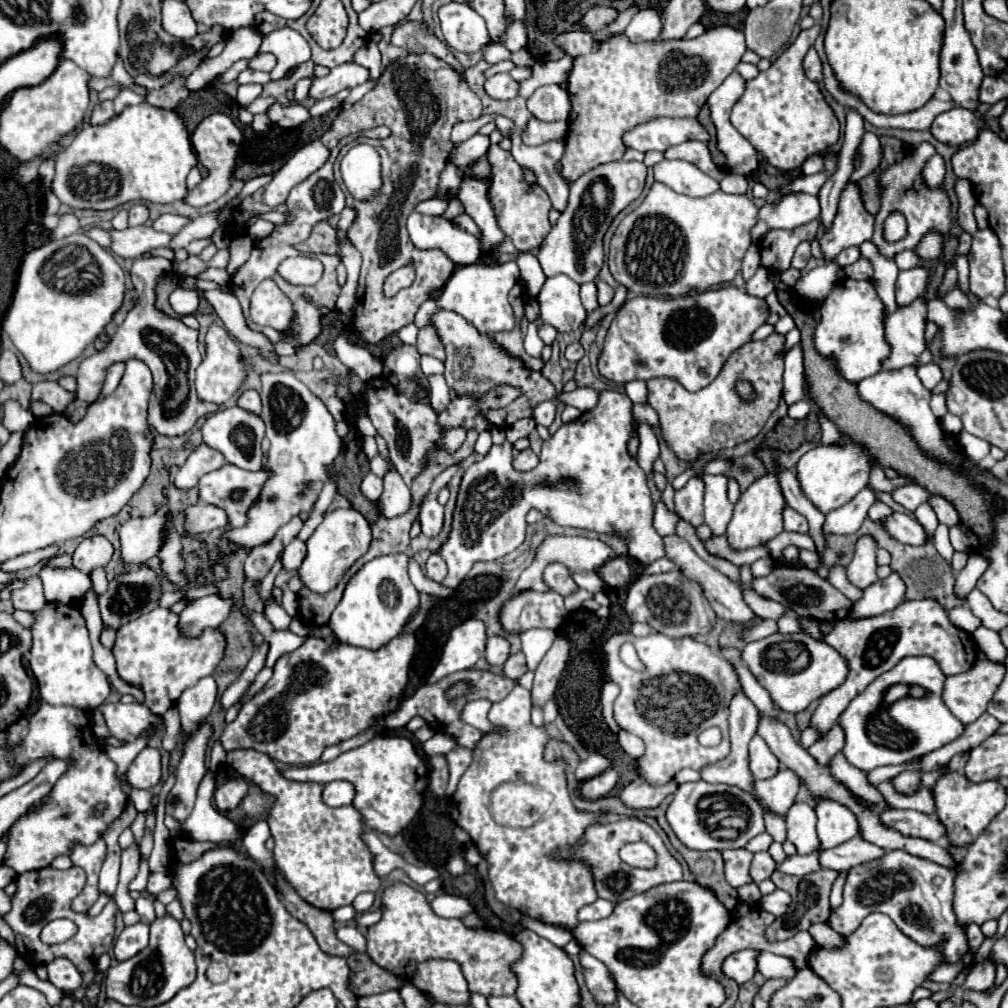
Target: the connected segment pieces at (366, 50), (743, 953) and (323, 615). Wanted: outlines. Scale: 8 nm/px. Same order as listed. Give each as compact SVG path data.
M368 42L364 48L360 48L354 54L354 62L360 66L366 66L370 70L370 78L378 80L378 76L382 74L382 62L380 62L380 50L376 46L376 42Z
M740 950L732 956L728 956L722 964L722 972L736 980L738 984L744 984L748 980L752 980L752 976L756 974L756 956L760 952L752 952L752 950Z
M342 582L328 594L316 594L308 588L302 588L298 592L298 598L300 598L300 606L298 606L300 618L308 624L326 626L332 616L332 610L338 606L342 598Z

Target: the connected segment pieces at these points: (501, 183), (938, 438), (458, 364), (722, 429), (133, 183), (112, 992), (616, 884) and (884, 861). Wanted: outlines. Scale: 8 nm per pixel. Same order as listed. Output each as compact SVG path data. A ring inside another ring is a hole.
M498 144L490 146L486 160L492 168L492 188L490 188L490 204L494 208L498 226L502 232L514 242L514 246L522 252L534 250L542 244L544 236L550 230L548 222L548 212L552 208L548 194L536 184L536 188L524 188L524 168L512 160L512 154L502 150Z
M908 366L908 368L900 368L896 372L878 372L874 376L864 378L858 384L858 392L862 396L862 400L870 402L874 408L878 408L884 414L890 414L892 418L900 420L904 426L908 426L908 430L912 432L912 436L916 438L918 446L928 452L932 458L946 462L950 466L954 466L956 470L964 470L960 464L960 458L946 446L944 436L942 436L942 428L938 418L932 414L928 402L930 402L930 390L926 390L916 374L916 366Z
M440 310L434 316L432 324L436 326L440 340L444 342L446 356L448 356L444 378L456 394L472 394L474 398L480 398L484 392L488 392L490 388L494 388L498 384L512 384L512 386L522 388L522 396L516 398L512 404L508 404L502 410L488 412L486 418L494 426L506 428L506 426L512 426L520 418L530 418L532 410L538 402L544 402L544 400L550 400L556 396L556 388L542 372L530 370L518 356L512 356L494 338L488 340L488 336L480 336L480 332L476 332L476 328L472 328L472 324L468 324L468 320L464 320L460 314Z
M778 332L770 334L766 340L744 344L728 358L720 376L698 392L688 392L670 378L652 378L646 382L648 404L658 412L664 440L678 458L696 462L698 454L712 454L734 448L762 432L766 420L778 408L782 398L784 346L786 336ZM736 380L748 380L752 388L756 388L756 400L752 400L752 404L744 404L744 400L736 396Z
M148 102L128 106L118 116L108 120L106 124L86 126L78 132L74 142L56 158L56 174L52 182L52 192L60 198L62 204L76 208L94 208L94 210L110 210L120 204L132 200L148 200L148 202L174 202L186 196L186 176L192 168L196 168L198 160L190 142L190 134L186 130L184 116L178 110L158 108Z
M172 916L156 918L150 924L150 946L136 956L118 962L116 966L108 968L104 988L106 998L118 1000L120 1004L138 1004L138 1006L160 1006L172 1000L180 990L188 988L196 978L196 960L192 950L184 942L184 932L180 922Z
M624 818L624 820L618 820L618 822L610 822L610 824L598 824L598 828L596 826L588 828L586 836L584 836L582 844L580 844L578 856L584 858L592 866L598 896L612 902L612 904L624 902L624 900L632 898L634 894L646 892L646 890L650 890L650 888L654 888L658 884L682 880L682 866L678 864L678 860L668 852L668 848L664 846L664 842L656 834L656 830L652 826L648 826L644 820L640 820L640 818ZM636 840L644 840L654 848L654 852L658 856L658 862L656 862L656 866L652 870L638 870L638 868L632 868L632 866L628 866L626 862L620 860L618 850L626 842L636 842Z
M892 850L886 852L886 856L860 864L848 872L844 884L844 902L834 914L830 914L828 924L836 932L850 936L868 914L882 912L890 916L908 938L924 948L936 948L944 956L944 964L962 964L962 970L966 970L974 960L974 952L968 946L964 928L956 924L952 896L954 874L950 868L910 856L902 850Z

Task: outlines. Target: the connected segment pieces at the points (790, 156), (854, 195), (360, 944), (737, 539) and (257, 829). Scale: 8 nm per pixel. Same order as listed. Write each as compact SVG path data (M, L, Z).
M820 26L802 30L798 38L778 56L778 60L754 80L748 80L744 94L732 108L730 122L734 128L774 166L780 170L794 170L804 164L808 156L822 154L840 138L840 124L826 102L820 86L804 76L804 56L820 34Z
M846 182L838 202L838 214L830 232L820 238L820 248L824 256L836 258L844 248L860 246L872 238L876 216L864 208L862 190L856 182Z
M344 926L336 933L338 939L344 944L348 944L354 952L366 952L366 938L354 926Z
M774 472L760 476L754 484L750 484L750 488L746 492L742 492L740 500L734 506L734 516L732 516L732 520L728 524L728 532L726 532L730 546L736 550L754 548L754 546L768 542L776 534L780 534L784 530L782 528L784 508L786 508L786 500L784 500L784 494L780 492L778 476Z
M258 820L250 830L246 830L244 834L244 848L246 852L256 860L260 862L264 868L272 868L274 860L272 860L272 854L266 850L264 842L270 838L270 832L268 832L268 822L266 820Z

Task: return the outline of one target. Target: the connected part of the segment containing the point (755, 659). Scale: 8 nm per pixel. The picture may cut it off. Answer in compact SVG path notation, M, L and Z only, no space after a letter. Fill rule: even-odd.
M772 634L768 638L748 642L742 660L748 664L758 682L770 692L774 704L786 712L800 712L810 702L822 698L830 690L844 684L848 676L848 660L828 646L824 640L814 640L808 634Z

